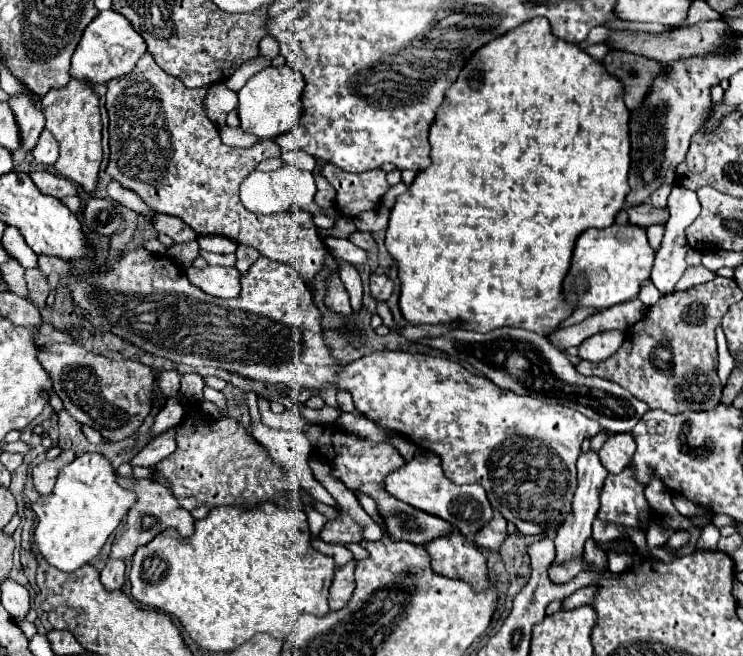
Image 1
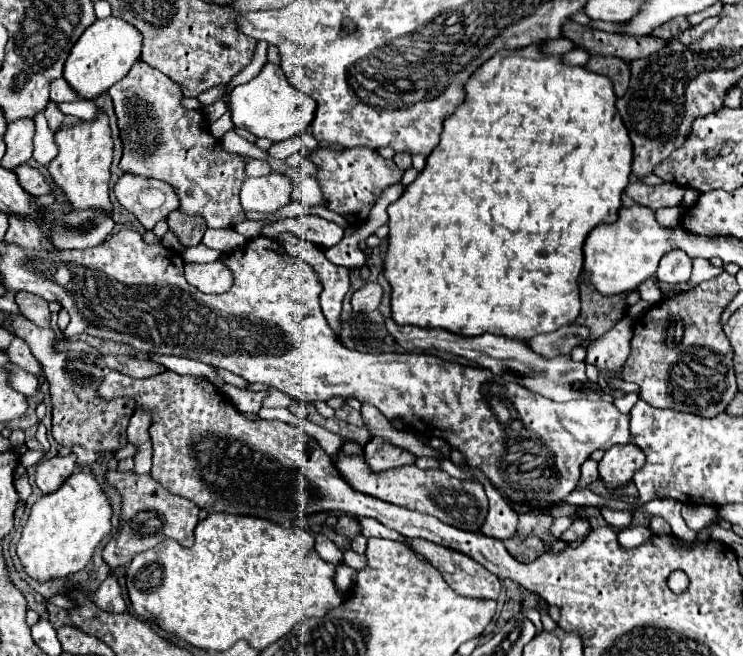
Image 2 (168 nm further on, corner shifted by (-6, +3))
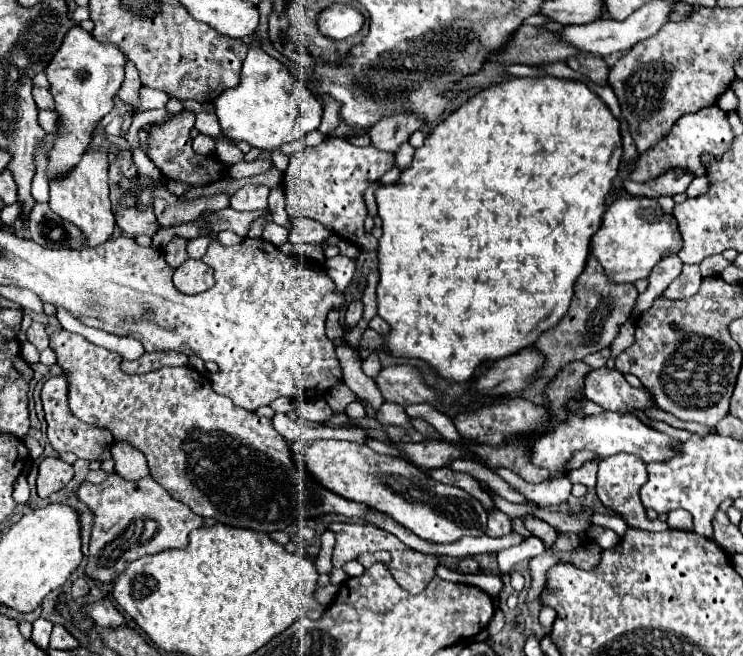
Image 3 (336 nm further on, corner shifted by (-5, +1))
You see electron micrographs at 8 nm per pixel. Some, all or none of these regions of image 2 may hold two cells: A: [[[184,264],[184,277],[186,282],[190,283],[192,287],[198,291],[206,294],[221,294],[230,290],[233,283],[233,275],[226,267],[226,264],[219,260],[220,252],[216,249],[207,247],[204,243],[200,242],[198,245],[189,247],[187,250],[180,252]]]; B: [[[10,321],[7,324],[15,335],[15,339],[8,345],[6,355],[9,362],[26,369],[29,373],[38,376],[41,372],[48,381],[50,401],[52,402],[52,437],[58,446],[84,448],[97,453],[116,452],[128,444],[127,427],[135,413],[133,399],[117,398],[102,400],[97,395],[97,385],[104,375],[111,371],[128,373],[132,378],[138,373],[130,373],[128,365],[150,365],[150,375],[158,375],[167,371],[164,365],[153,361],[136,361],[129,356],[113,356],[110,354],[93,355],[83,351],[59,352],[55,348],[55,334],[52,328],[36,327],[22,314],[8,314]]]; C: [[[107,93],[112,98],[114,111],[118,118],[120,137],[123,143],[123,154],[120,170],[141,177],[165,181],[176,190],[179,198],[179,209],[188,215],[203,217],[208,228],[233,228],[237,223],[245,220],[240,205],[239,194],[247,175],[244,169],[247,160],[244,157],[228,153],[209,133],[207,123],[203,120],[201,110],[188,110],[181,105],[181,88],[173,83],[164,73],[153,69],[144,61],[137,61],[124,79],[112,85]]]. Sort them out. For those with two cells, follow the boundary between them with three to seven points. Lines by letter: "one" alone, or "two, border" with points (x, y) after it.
A: two, border (218, 260), (204, 263), (185, 262)
B: two, border (16, 336), (29, 347), (32, 355), (40, 364), (42, 372)
C: one

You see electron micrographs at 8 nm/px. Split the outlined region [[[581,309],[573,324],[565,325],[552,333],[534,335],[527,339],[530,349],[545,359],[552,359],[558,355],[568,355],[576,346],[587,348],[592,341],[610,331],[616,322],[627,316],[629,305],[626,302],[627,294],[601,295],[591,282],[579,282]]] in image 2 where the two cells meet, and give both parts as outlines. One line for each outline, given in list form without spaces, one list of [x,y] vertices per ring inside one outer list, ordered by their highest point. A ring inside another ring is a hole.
[[[579,282],[581,309],[573,324],[588,327],[589,335],[581,347],[587,348],[592,341],[610,331],[616,322],[627,316],[627,294],[601,295],[591,282]]]
[[[569,324],[552,333],[534,335],[527,339],[530,349],[545,359],[552,359],[558,355],[568,355],[576,346],[581,346],[589,335],[589,328]]]

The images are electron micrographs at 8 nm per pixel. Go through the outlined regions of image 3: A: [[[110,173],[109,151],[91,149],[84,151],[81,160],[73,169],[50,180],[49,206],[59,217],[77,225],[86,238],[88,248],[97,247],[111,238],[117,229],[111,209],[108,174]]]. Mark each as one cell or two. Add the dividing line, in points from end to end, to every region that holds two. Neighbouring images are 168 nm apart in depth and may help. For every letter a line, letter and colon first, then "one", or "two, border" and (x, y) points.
A: one

